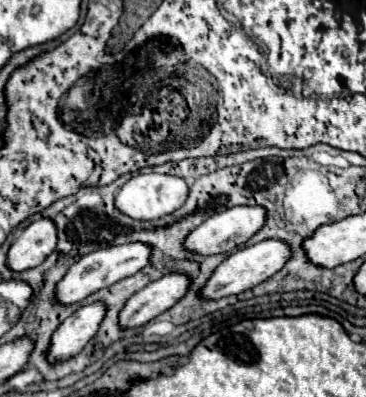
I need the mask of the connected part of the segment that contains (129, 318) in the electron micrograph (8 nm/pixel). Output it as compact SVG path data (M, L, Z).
M166 274L136 292L120 310L120 328L138 328L172 308L188 290L190 280L182 274Z

